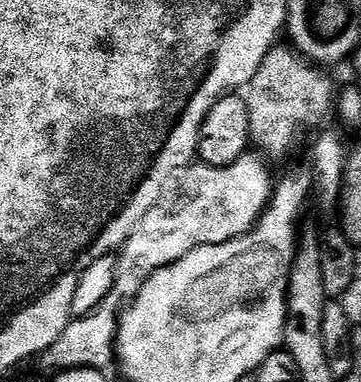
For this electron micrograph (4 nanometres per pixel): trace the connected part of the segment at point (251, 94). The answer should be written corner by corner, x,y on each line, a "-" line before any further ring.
276,46
265,58
265,62
253,74
253,78
247,83
245,91
242,93
243,101
247,107
247,131
252,145
260,148
268,161
283,160
291,152
291,147
299,140
299,131
302,128
311,128
314,124
319,124
327,116
327,111
332,111
333,105
337,100
337,91
331,85
331,80
326,76
322,67
316,66
303,59
297,52
290,47
282,48

